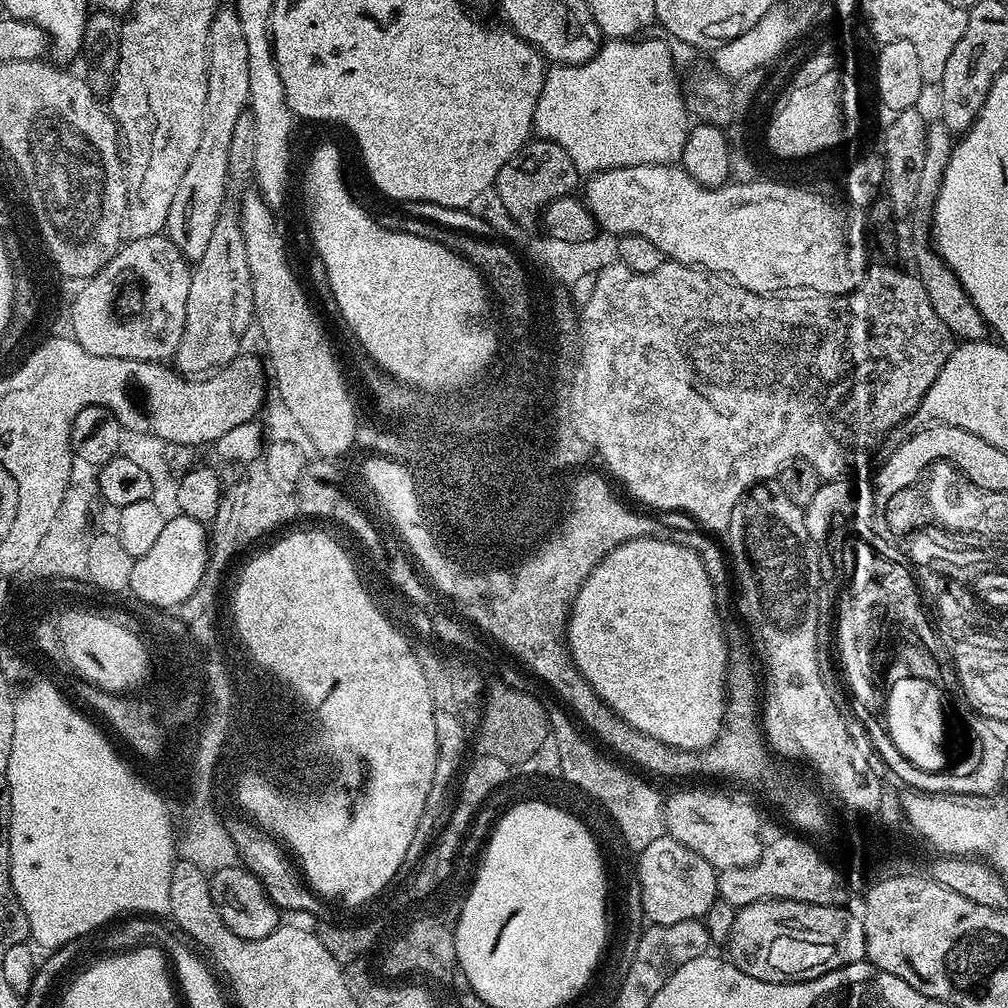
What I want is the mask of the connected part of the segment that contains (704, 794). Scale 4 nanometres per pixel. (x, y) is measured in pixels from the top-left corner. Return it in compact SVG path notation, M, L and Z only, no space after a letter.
M684 786L681 792L676 792L671 797L667 797L664 805L664 826L667 835L671 836L672 839L682 842L682 846L686 846L690 850L694 850L698 854L702 854L702 858L706 858L706 862L710 862L712 867L719 870L722 868L741 868L742 866L750 866L754 862L758 862L758 858L762 854L766 840L765 837L760 837L760 812L752 804L747 804L744 800L735 800L732 796L727 796L724 792L711 792L708 788L688 788L692 786Z

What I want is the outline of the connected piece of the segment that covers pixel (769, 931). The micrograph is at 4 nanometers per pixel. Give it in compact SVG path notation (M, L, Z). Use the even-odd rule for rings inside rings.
M759 900L737 911L734 930L730 934L730 938L726 941L726 948L732 951L730 953L732 963L742 969L746 974L750 974L750 978L758 978L762 982L774 982L775 984L793 984L794 982L802 982L803 980L813 980L822 974L833 972L847 964L859 964L865 959L866 938L864 937L864 927L862 926L859 915L855 911L853 913L847 912L848 910L847 907L834 904L830 906L818 906L817 904L794 902L793 900Z

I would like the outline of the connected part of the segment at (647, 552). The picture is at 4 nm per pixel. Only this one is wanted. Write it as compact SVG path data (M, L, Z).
M637 536L624 544L619 544L613 552L606 554L602 562L592 569L584 585L578 590L572 611L568 614L568 652L578 670L586 678L586 682L608 705L619 714L634 730L642 730L642 734L650 734L650 738L658 738L658 742L666 742L675 748L694 750L710 746L718 738L720 729L726 719L726 689L728 687L728 637L726 624L722 619L722 610L716 604L716 595L706 572L699 552L690 550L681 544L675 544L670 538L658 540L654 536Z

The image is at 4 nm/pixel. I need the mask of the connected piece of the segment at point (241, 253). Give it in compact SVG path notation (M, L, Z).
M239 223L217 224L202 258L194 261L190 278L190 294L186 294L186 326L176 347L174 364L189 378L211 374L241 355L240 339L254 324L254 294L250 278L250 262L246 258L246 242Z

